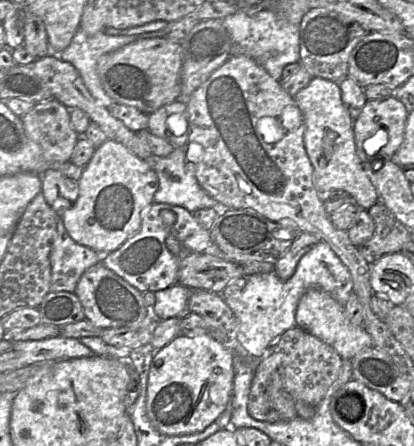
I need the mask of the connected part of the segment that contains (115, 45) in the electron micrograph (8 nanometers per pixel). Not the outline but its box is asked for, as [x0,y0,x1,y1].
[59,29,142,108]

